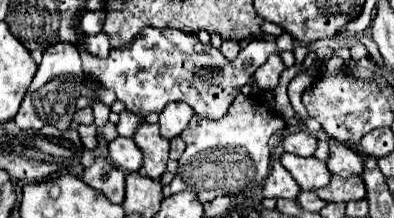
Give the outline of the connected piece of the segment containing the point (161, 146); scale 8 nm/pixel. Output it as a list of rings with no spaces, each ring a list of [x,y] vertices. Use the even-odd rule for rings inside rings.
[[[142,121],[134,133],[134,143],[140,147],[144,155],[142,173],[146,173],[152,179],[160,179],[160,175],[166,171],[168,163],[168,139],[160,137],[156,123]]]

